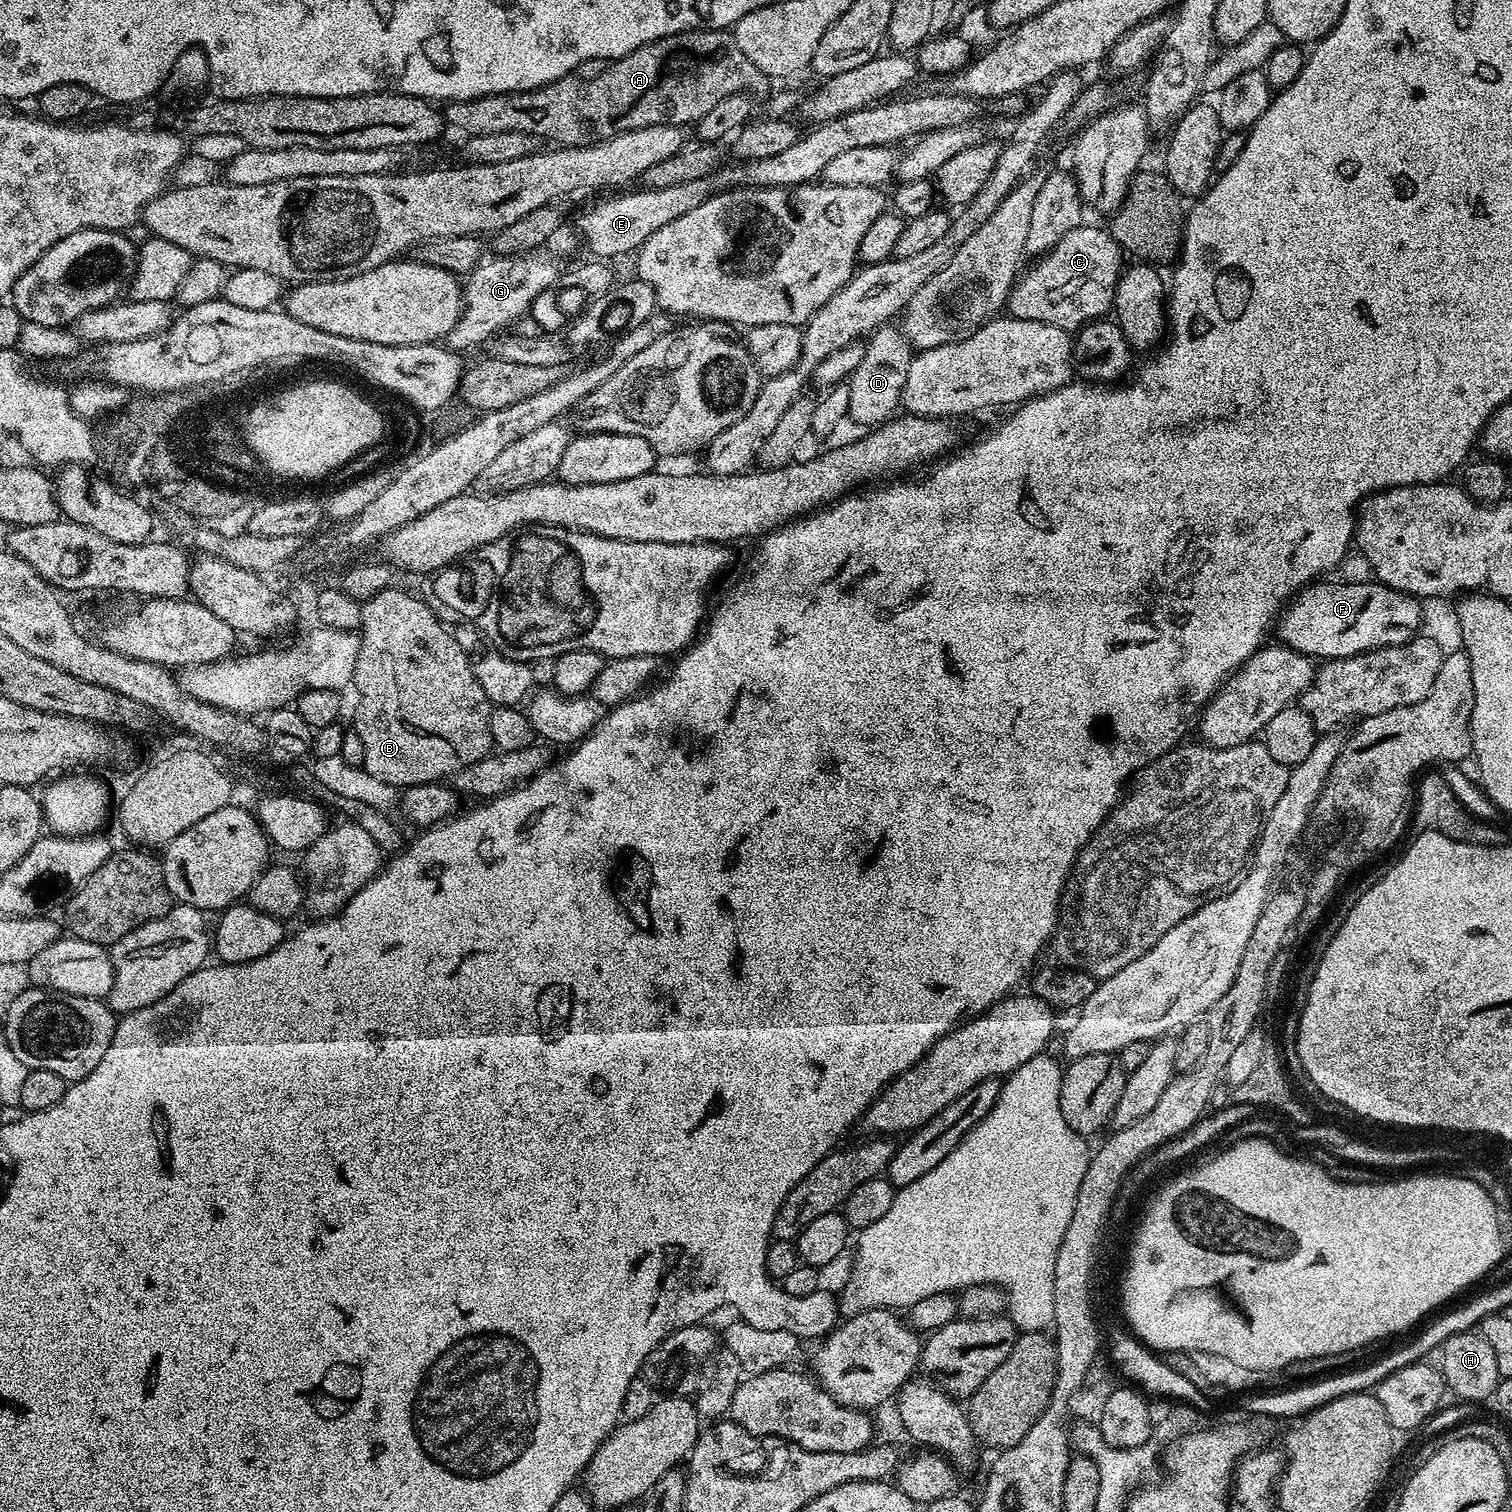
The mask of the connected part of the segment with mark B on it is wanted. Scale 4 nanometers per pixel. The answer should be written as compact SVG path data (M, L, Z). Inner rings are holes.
M387 586L360 604L360 649L352 684L360 695L354 730L362 738L363 769L397 790L416 784L447 781L458 770L493 751L490 718L494 707L486 698L464 648L447 632L427 599L419 600L400 588Z

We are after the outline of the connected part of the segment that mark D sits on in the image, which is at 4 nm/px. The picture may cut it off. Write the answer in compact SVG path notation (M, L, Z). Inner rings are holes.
M884 323L867 337L862 360L853 371L850 381L850 404L847 419L864 426L879 426L893 419L895 408L901 407L906 386L906 374L914 349L907 335L895 323Z

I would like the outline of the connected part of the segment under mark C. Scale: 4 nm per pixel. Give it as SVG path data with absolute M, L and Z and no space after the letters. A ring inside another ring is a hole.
M1076 227L1066 233L1051 251L1045 252L1035 262L1037 264L1028 273L1025 271L1012 285L1012 293L1008 295L1006 305L1006 312L1009 317L1017 320L1046 322L1050 326L1076 330L1090 320L1107 317L1113 311L1120 273L1126 267L1126 253L1120 247L1119 242L1112 237L1112 233L1107 227Z

